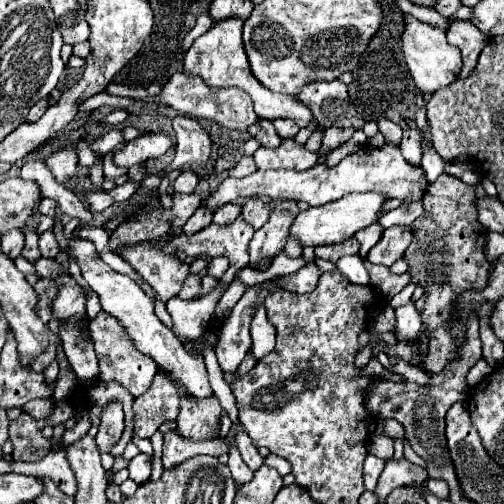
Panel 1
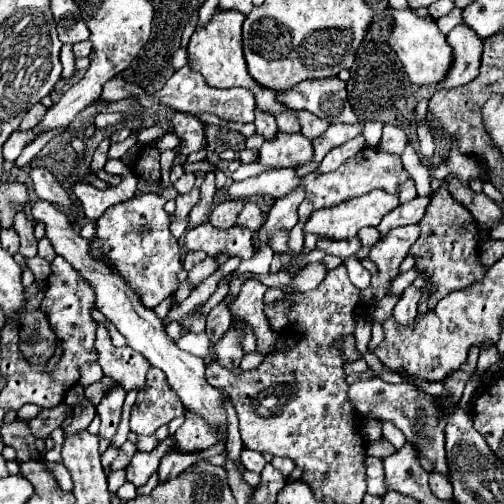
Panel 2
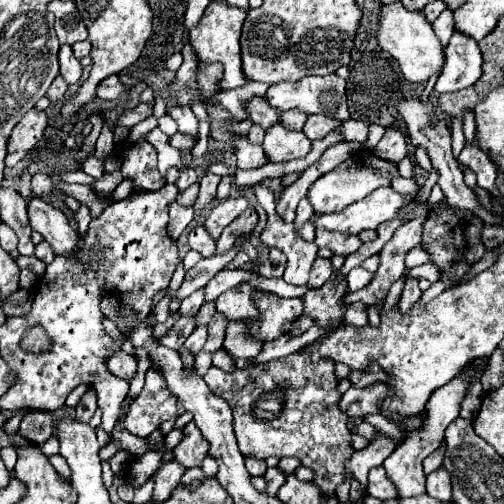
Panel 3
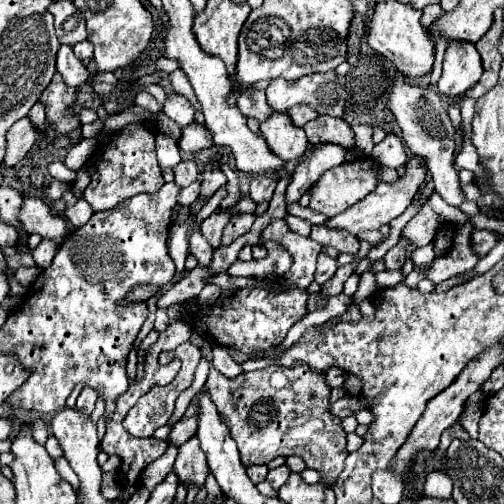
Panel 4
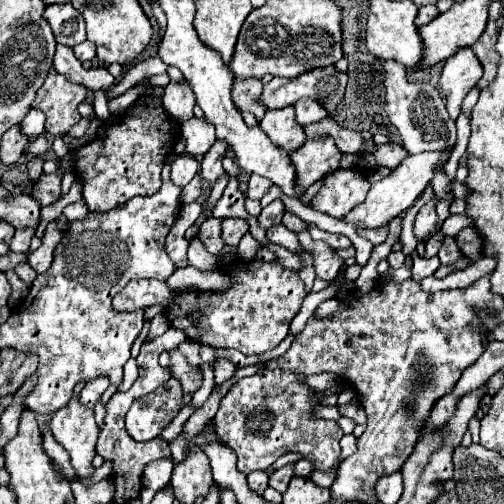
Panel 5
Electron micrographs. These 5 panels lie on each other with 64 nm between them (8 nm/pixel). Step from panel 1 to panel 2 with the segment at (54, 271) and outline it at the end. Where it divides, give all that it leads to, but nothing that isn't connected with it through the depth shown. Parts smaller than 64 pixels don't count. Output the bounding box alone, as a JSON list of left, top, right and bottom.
[26,256,50,282]

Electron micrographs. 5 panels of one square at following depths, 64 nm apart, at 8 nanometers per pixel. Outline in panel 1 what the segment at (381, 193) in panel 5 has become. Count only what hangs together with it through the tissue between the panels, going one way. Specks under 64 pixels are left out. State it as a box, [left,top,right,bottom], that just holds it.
[290,192,384,248]

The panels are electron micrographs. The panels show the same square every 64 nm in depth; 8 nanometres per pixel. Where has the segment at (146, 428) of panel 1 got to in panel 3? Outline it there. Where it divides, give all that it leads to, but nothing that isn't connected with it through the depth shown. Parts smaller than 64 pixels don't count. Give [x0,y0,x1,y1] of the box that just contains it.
[124,368,178,438]

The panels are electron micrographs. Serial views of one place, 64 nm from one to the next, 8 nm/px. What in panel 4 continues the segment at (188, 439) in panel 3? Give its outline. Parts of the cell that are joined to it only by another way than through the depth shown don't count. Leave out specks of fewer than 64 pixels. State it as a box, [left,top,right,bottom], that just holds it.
[174,436,208,486]

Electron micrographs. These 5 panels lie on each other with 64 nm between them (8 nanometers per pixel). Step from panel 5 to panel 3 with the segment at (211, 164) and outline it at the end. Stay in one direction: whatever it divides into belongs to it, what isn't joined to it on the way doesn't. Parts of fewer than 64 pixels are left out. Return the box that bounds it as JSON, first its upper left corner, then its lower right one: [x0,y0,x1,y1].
[192,174,220,214]

